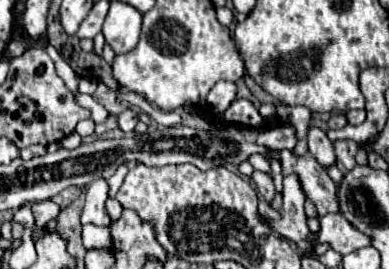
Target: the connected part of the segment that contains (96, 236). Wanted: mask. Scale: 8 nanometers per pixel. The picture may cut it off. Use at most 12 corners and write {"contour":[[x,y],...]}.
{"contour":[[86,224],[82,242],[86,250],[112,248],[110,226]]}

